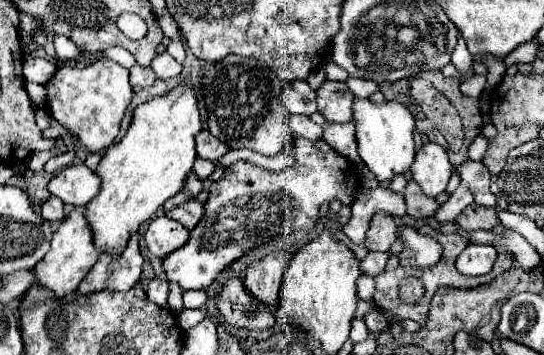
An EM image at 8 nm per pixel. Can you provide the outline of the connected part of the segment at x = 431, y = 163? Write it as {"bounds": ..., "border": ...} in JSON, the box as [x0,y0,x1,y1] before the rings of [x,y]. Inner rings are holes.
{"bounds":[412,144,452,196],"border":[[[424,144],[412,162],[412,178],[420,184],[426,196],[438,196],[446,190],[446,184],[452,176],[452,164],[448,154],[438,144]]]}

